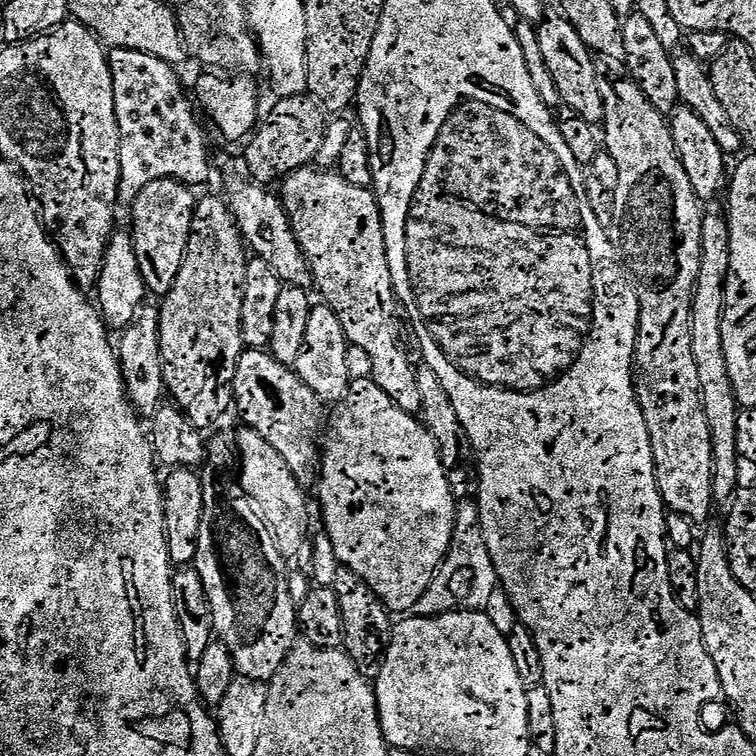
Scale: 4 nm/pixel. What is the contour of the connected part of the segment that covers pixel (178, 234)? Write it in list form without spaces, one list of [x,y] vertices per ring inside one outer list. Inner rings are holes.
[[[156,180],[138,194],[137,200],[130,207],[130,235],[134,254],[138,258],[138,270],[153,297],[167,296],[178,278],[178,270],[182,270],[198,203],[195,194],[197,193],[191,187],[179,180]]]

